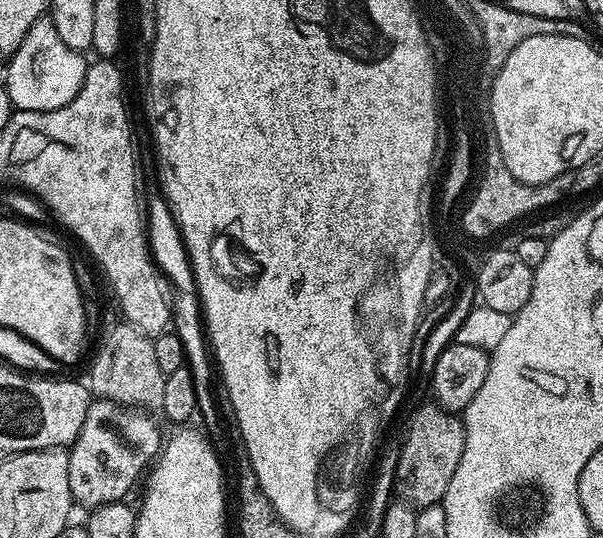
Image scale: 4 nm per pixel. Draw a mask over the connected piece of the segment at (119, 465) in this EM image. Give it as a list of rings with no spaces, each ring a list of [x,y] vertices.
[[[115,413],[115,417],[107,417],[103,425],[91,417],[91,421],[85,421],[79,432],[78,439],[71,446],[68,461],[69,487],[74,502],[90,511],[103,504],[117,503],[126,497],[121,493],[115,493],[111,485],[123,485],[123,491],[127,496],[135,487],[137,479],[142,478],[145,468],[142,465],[135,465],[131,461],[131,449],[123,445],[123,437],[119,437],[119,425],[115,421],[127,421],[123,413]]]

